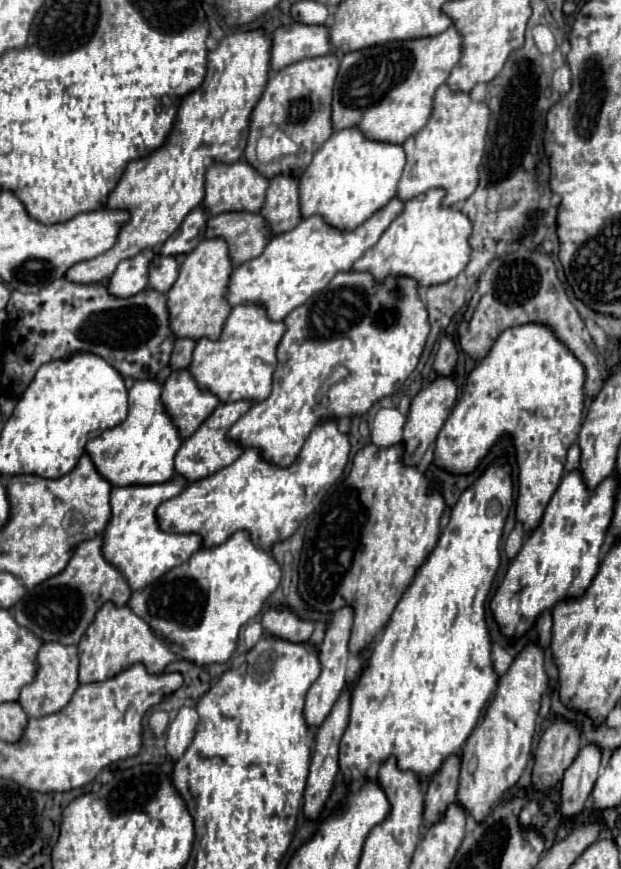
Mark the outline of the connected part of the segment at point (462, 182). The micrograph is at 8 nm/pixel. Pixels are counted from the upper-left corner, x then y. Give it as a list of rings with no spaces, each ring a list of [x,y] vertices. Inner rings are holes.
[[[448,85],[438,87],[430,121],[422,131],[408,137],[402,145],[408,159],[398,183],[398,197],[408,201],[432,187],[444,187],[444,205],[456,205],[468,199],[480,183],[478,167],[484,159],[490,115],[490,107],[484,101],[474,101],[470,93],[454,91]]]

